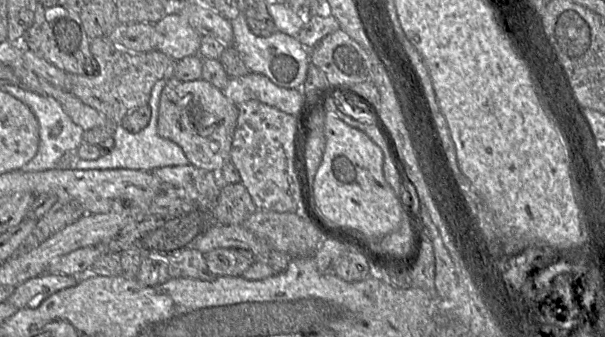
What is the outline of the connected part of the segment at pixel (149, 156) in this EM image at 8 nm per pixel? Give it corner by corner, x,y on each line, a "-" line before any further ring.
168,79
158,80
150,94
148,106
151,110
151,117
148,125
138,133
130,133
127,131
122,124
115,126
113,134
114,147
111,152
106,155
100,156
96,160
82,160
77,159
75,162
72,161
70,165
71,170
106,170
106,169
131,169
131,170
143,170
143,171
154,171
157,168
166,166
183,166
188,165
189,160
185,156
182,148
176,143
161,138
157,134
157,120
159,111
159,101
162,90
167,84

